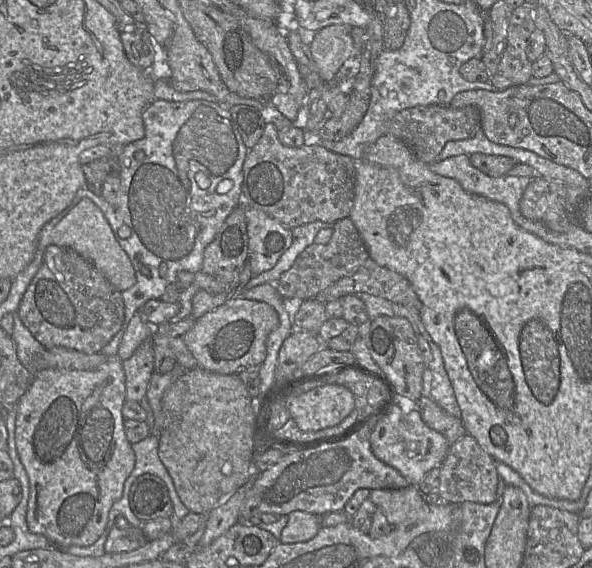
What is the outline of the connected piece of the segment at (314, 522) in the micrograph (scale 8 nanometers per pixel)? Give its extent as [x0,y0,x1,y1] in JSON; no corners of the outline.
[279,510,319,544]

